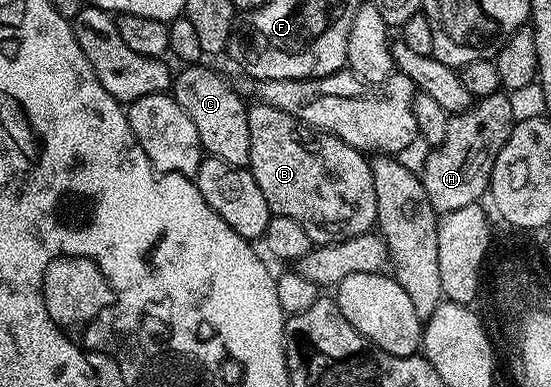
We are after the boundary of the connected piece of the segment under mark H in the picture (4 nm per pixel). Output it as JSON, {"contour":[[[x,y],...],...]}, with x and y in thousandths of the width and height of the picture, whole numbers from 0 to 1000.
{"contour":[[[913,235],[873,248],[857,276],[826,292],[809,326],[809,357],[793,382],[782,385],[766,442],[766,468],[795,550],[835,543],[838,532],[880,514],[893,470],[897,419],[933,336],[929,269],[920,253]]]}

